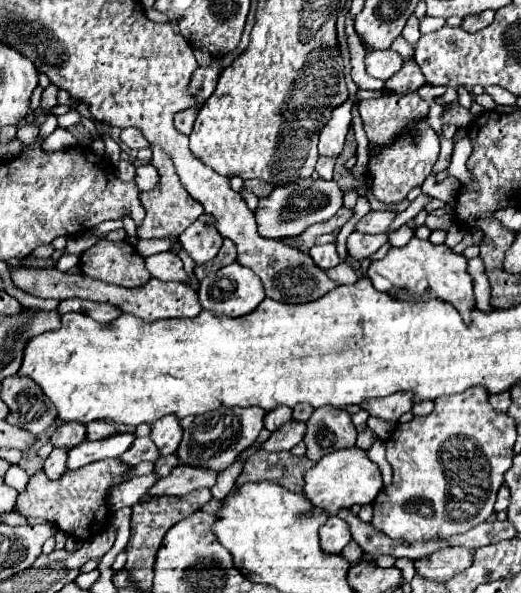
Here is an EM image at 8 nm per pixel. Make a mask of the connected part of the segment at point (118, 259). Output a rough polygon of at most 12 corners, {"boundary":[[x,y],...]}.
{"boundary":[[98,241],[80,255],[92,279],[120,287],[150,281],[128,241]]}

